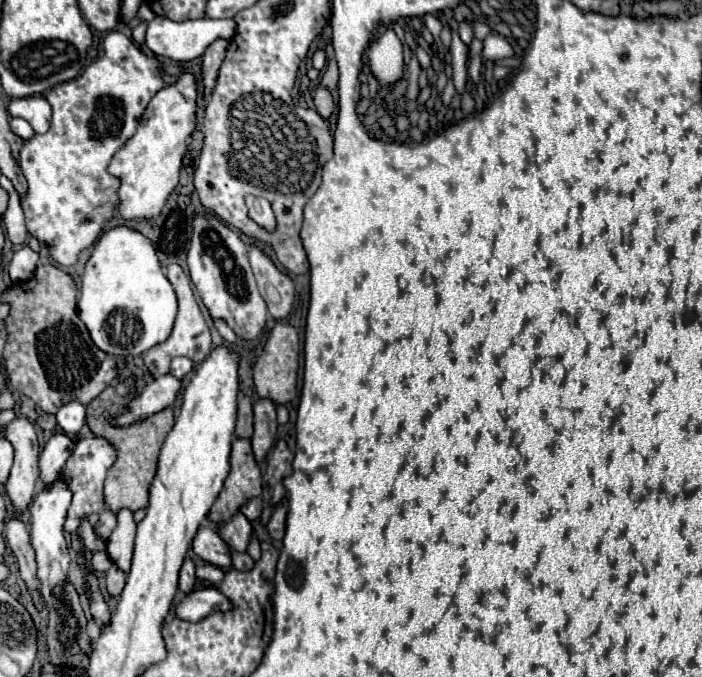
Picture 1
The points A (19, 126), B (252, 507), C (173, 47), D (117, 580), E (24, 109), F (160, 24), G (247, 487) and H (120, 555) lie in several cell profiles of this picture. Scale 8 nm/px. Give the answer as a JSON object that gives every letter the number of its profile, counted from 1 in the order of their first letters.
{"A":1,"B":2,"C":3,"D":4,"E":5,"F":3,"G":6,"H":7}

